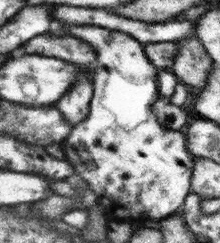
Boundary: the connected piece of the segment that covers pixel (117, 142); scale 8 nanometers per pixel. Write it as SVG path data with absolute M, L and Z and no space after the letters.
M58 21L59 27L70 35L91 45L97 53L97 67L93 77L94 96L91 114L80 124L74 125L72 132L63 141L63 153L72 163L75 178L88 183L96 194L97 203L106 207L109 219L137 221L161 220L181 209L190 194L194 160L186 146L183 130L165 130L153 114L153 105L160 98L157 71L143 51L143 45L134 37L117 30L108 30L96 25L75 25Z

